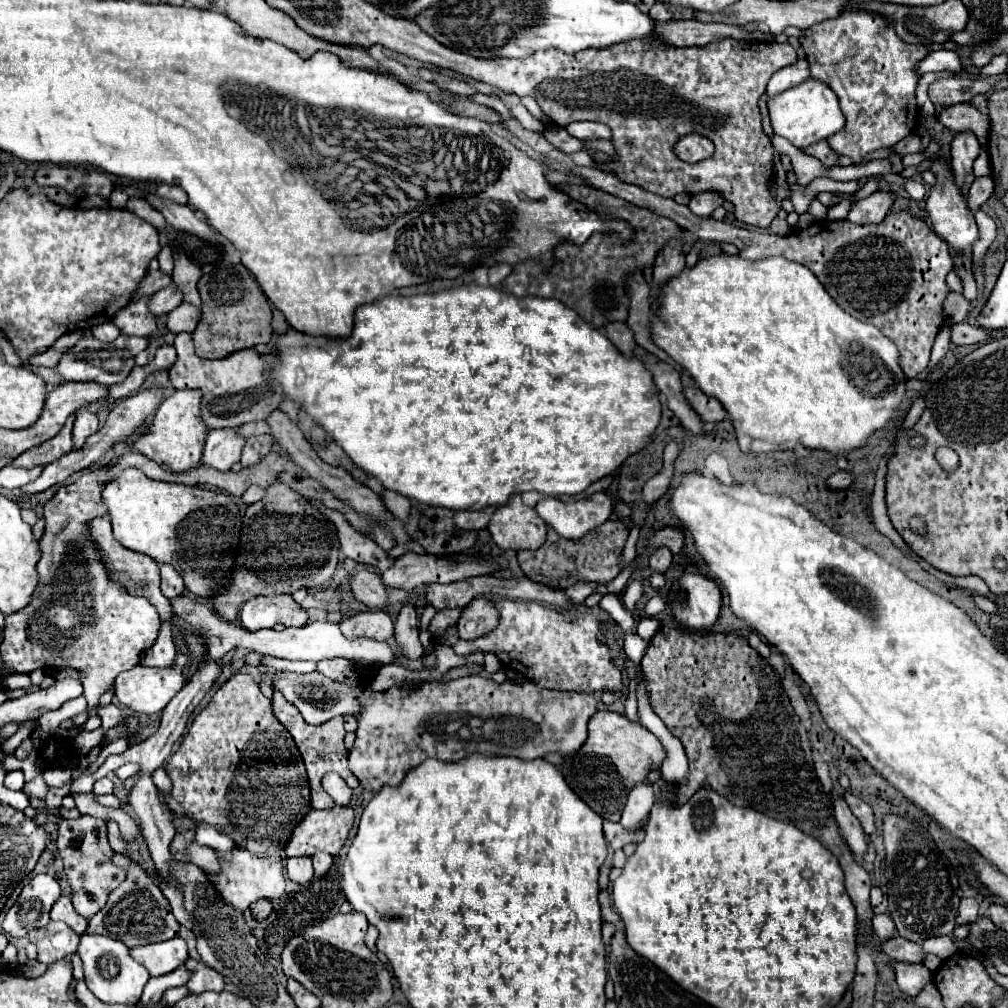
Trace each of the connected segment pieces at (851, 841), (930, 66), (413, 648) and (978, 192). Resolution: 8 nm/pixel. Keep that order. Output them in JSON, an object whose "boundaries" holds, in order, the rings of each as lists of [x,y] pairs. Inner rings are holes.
{"boundaries":[[[[842,797],[834,799],[834,817],[836,817],[852,853],[856,853],[856,855],[866,853],[868,845],[866,845],[866,835],[860,827],[860,821],[854,817],[854,813],[848,809],[848,803]]],[[[938,49],[938,51],[930,51],[928,57],[924,57],[924,61],[920,61],[920,65],[916,65],[916,71],[920,75],[938,73],[938,71],[952,71],[958,75],[962,71],[962,65],[960,65],[960,57],[956,51]]],[[[404,605],[396,617],[394,639],[402,649],[402,655],[408,659],[420,659],[424,655],[422,643],[418,639],[418,617],[412,605]]],[[[976,177],[972,189],[968,191],[968,209],[978,211],[994,193],[994,181],[990,177]]]]}

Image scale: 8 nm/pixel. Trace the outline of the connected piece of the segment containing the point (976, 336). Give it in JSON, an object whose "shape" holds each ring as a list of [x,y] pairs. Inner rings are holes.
{"shape":[[[964,321],[964,323],[958,323],[958,325],[952,325],[952,343],[954,345],[980,343],[980,341],[986,341],[986,337],[990,337],[992,333],[994,331],[986,331],[986,329],[974,327],[974,325],[968,325]]]}

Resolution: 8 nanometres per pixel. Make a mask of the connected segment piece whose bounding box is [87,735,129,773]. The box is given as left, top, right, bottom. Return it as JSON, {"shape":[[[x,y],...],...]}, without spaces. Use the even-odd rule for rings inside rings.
{"shape":[[[122,735],[120,738],[118,738],[118,741],[110,742],[110,744],[107,745],[107,749],[102,749],[98,760],[87,769],[87,772],[96,772],[99,767],[105,762],[108,756],[125,752],[129,747],[128,741],[128,737]]]}

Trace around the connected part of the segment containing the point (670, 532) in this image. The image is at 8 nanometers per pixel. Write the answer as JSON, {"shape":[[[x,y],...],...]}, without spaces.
{"shape":[[[666,527],[662,531],[656,531],[652,537],[646,539],[648,547],[658,549],[658,547],[668,547],[674,555],[680,553],[680,549],[684,547],[684,533],[678,527]]]}

